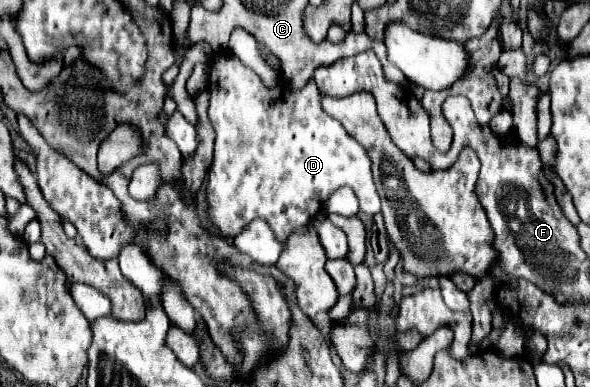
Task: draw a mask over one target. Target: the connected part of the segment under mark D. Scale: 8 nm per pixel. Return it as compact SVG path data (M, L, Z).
M221 54L217 62L211 62L209 66L209 92L211 92L211 104L209 104L209 118L213 122L213 128L215 128L215 156L213 156L213 164L211 164L211 170L209 170L209 186L207 186L207 200L209 200L209 220L211 224L225 236L237 236L253 218L263 218L271 224L275 236L283 242L291 236L291 232L295 232L297 228L303 228L309 224L309 220L315 218L315 214L323 208L323 202L341 186L349 186L355 196L359 198L359 206L361 206L361 212L369 214L369 216L375 216L379 210L381 210L381 202L379 202L379 194L377 194L377 188L375 188L375 182L373 182L373 176L371 176L371 160L365 152L365 148L353 140L345 130L343 126L333 120L331 116L327 116L323 110L321 110L321 102L319 102L319 90L313 82L309 82L305 88L301 90L289 90L287 86L277 86L273 90L265 88L261 78L247 66L241 64L241 60L233 54Z

